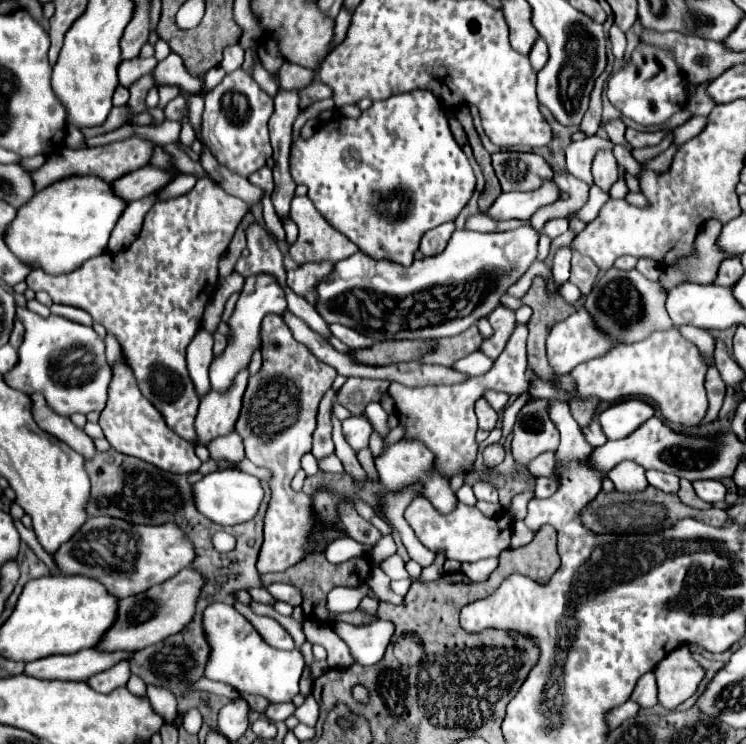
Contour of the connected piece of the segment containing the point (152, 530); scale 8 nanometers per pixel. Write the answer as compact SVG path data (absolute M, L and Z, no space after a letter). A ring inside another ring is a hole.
M107 516L89 518L69 542L65 542L53 560L61 574L81 574L99 580L115 598L145 592L147 588L169 580L191 564L195 552L175 524L165 526L133 526L125 520Z

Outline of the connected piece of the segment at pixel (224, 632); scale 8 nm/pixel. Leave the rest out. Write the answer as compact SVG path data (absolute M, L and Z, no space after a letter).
M213 602L203 612L203 632L209 644L205 678L229 684L239 694L263 696L269 702L291 702L299 692L299 678L305 666L301 652L285 652L269 646L257 628L233 606Z

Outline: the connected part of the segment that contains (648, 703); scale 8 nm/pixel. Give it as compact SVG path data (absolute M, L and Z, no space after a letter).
M653 672L645 674L645 678L637 682L631 694L631 700L637 702L641 708L653 708L657 704L657 684L655 684Z

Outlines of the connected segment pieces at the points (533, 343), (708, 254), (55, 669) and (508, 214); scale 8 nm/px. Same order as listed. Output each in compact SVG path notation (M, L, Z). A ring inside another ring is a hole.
M541 276L533 278L533 284L527 290L527 294L521 298L521 302L533 308L533 316L527 324L529 326L527 360L537 376L561 382L563 376L557 376L545 360L545 340L549 334L549 324L565 320L567 316L571 316L575 312L575 308L571 304L567 304L559 294L549 298L545 292L545 282Z
M715 219L705 223L696 237L695 252L680 259L675 266L664 268L659 284L665 290L671 290L683 282L697 282L697 284L713 282L721 260L725 260L725 256L715 248L715 238L718 238L722 227L722 223Z
M93 648L81 650L75 654L59 654L59 656L45 656L25 664L23 674L33 676L39 680L57 678L57 680L87 680L95 672L103 668L111 668L115 660L129 660L129 652L95 652Z
M547 182L543 184L543 188L535 190L535 192L503 192L493 206L487 210L487 214L495 220L511 220L511 218L519 218L519 220L527 220L531 218L531 214L545 204L551 204L559 200L559 188L555 182Z

